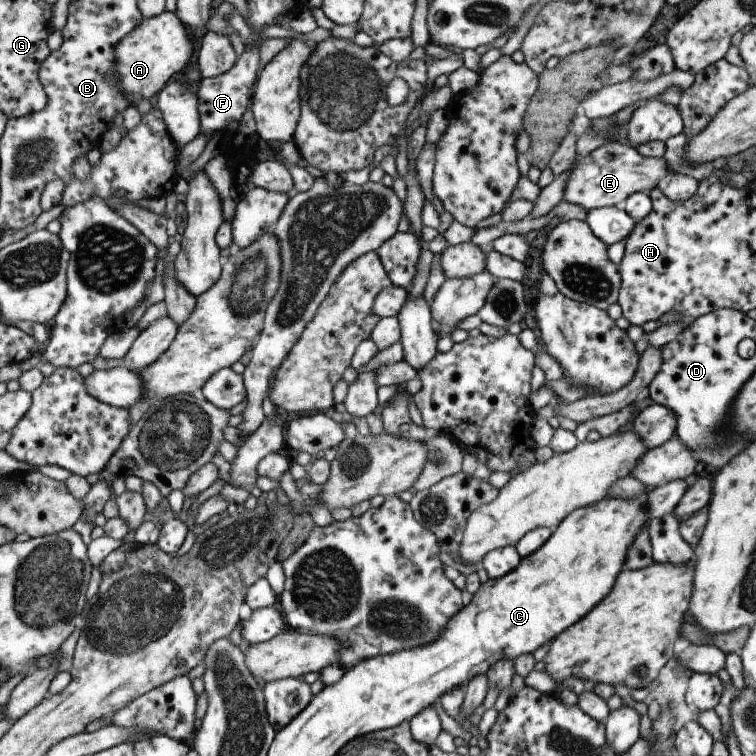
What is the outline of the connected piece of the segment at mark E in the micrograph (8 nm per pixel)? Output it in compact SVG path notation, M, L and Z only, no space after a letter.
M626 142L602 144L571 168L569 178L565 182L563 201L579 206L586 212L612 205L622 205L623 201L633 193L647 194L651 190L659 189L671 172L663 156L643 157Z

